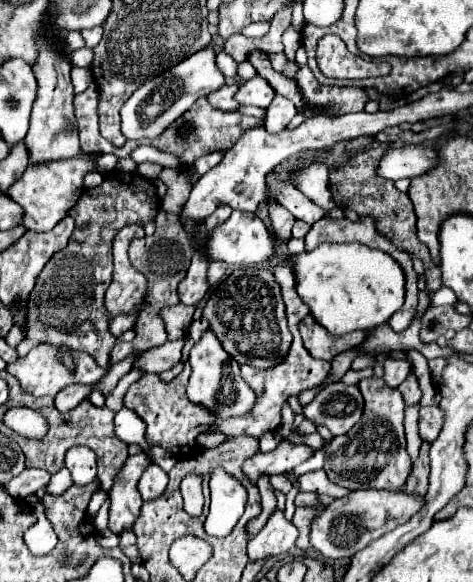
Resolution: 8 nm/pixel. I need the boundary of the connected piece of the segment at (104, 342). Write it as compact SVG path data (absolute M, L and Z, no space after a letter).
M127 178L123 190L119 194L111 194L111 182L103 180L103 184L95 190L85 190L77 200L77 206L69 212L75 220L75 230L71 234L71 242L59 254L55 254L43 272L37 278L33 292L29 294L27 306L27 336L19 346L19 358L25 356L33 346L41 342L49 344L63 344L73 350L81 350L93 356L99 366L109 364L109 352L115 346L115 338L109 332L109 316L103 306L105 290L111 282L113 272L113 258L111 258L111 242L117 230L125 224L137 222L145 224L155 218L161 206L161 198L157 194L143 194L151 192L149 182L141 178Z

